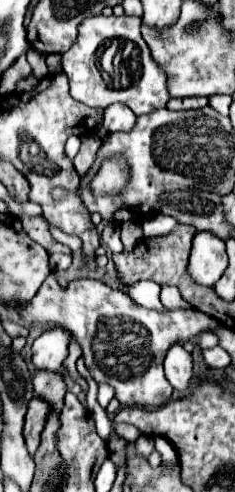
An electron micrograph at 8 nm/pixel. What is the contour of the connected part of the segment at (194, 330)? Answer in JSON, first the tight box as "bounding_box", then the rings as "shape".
{"bounding_box":[16,275,218,407],"shape":[[[50,275],[46,279],[46,283],[40,287],[40,291],[36,293],[36,297],[24,305],[16,305],[18,313],[32,323],[46,323],[46,325],[64,325],[80,343],[84,359],[86,359],[86,367],[90,371],[90,375],[94,377],[96,383],[108,383],[114,387],[116,391],[116,399],[120,401],[120,405],[124,407],[160,407],[164,403],[168,403],[172,399],[172,387],[168,383],[168,379],[164,377],[164,369],[162,369],[162,361],[166,351],[182,341],[188,341],[190,337],[196,337],[202,331],[214,331],[218,325],[218,319],[198,311],[198,309],[176,309],[176,311],[168,311],[168,313],[160,313],[160,311],[152,311],[146,307],[140,307],[138,303],[134,303],[124,291],[120,289],[112,289],[102,281],[96,279],[78,279],[72,281],[68,285],[68,289],[60,287],[54,279],[54,275]]]}

